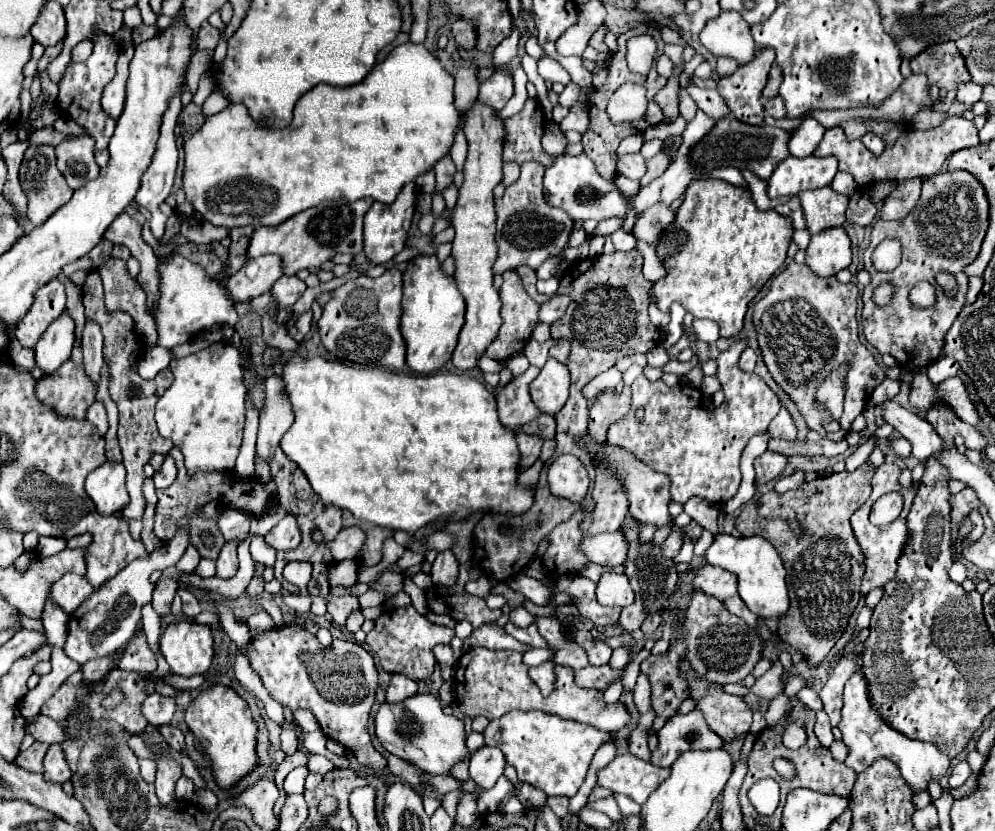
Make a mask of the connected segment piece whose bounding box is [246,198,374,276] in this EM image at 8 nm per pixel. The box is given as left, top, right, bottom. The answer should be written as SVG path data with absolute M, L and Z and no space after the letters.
M360 198L356 202L348 200L328 200L318 206L312 206L276 228L256 228L250 246L248 246L248 260L258 258L262 254L278 254L282 258L284 276L294 276L298 270L318 270L326 260L344 252L344 254L358 254L362 252L362 220L364 214L374 204L372 198Z

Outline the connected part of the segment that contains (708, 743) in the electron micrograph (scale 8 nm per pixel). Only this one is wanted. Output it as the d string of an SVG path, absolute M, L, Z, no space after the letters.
M694 708L692 712L678 714L664 724L658 734L658 750L652 752L652 764L670 768L682 752L720 748L722 744L722 738L708 728L702 710Z

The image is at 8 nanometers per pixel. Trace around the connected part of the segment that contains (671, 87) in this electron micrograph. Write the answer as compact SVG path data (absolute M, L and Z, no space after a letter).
M674 66L672 70L672 76L666 84L664 90L660 90L656 94L656 102L660 104L662 112L666 118L672 118L672 122L678 118L678 88L680 88L680 74L682 70L678 66Z

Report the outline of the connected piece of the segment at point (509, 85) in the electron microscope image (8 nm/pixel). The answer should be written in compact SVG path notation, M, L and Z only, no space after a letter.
M500 70L490 80L480 84L478 102L492 106L494 110L502 110L506 106L506 102L512 98L512 94L514 94L512 76L506 74L504 70Z

